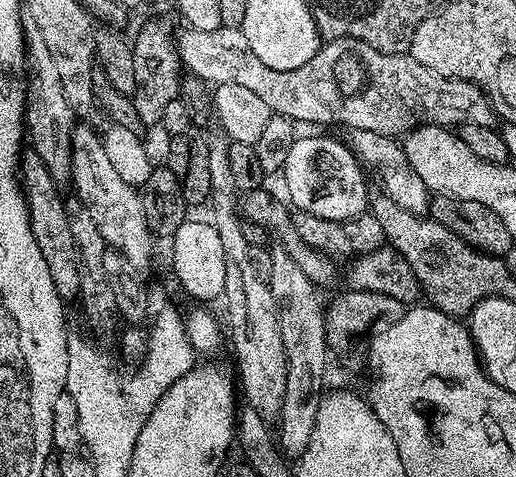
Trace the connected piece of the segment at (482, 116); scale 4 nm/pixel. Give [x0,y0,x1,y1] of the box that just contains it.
[177,26,497,137]

